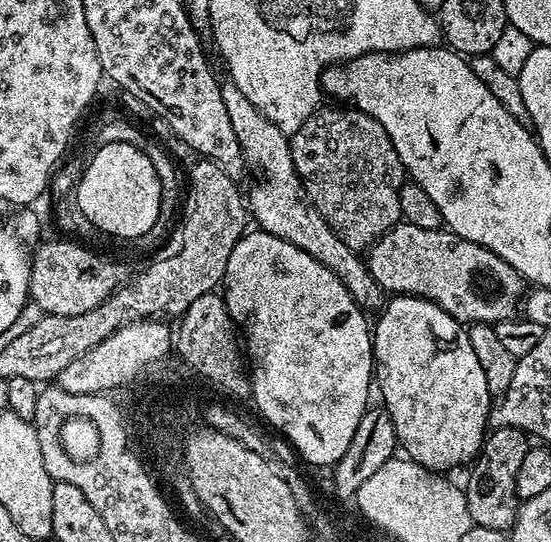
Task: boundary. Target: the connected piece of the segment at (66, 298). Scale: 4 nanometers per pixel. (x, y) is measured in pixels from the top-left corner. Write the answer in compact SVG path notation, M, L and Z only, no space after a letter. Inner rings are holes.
M68 238L42 243L31 253L31 276L28 283L29 299L45 315L73 317L92 310L110 293L127 281L124 265L112 262ZM72 241L72 242L70 242Z

